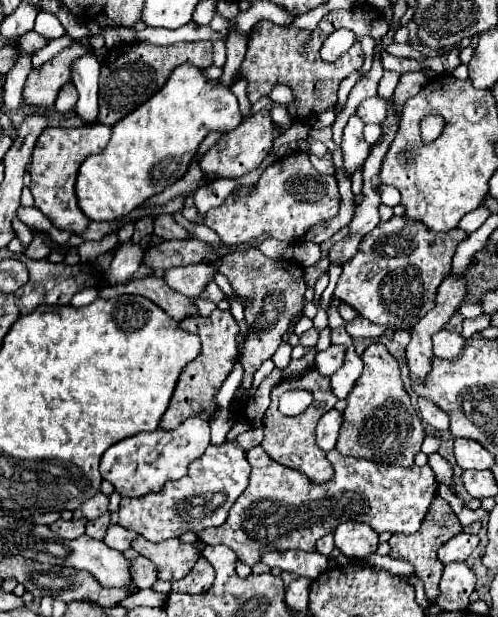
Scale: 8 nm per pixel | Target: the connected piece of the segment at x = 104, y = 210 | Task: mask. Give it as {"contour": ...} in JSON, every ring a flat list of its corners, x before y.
{"contour":[[184,63,172,70,166,86,112,130,112,138,96,156,88,156,76,178,80,210,90,220,116,220,184,176,204,136,212,130,234,130,242,122,238,100,228,90,206,80,202,70]]}

